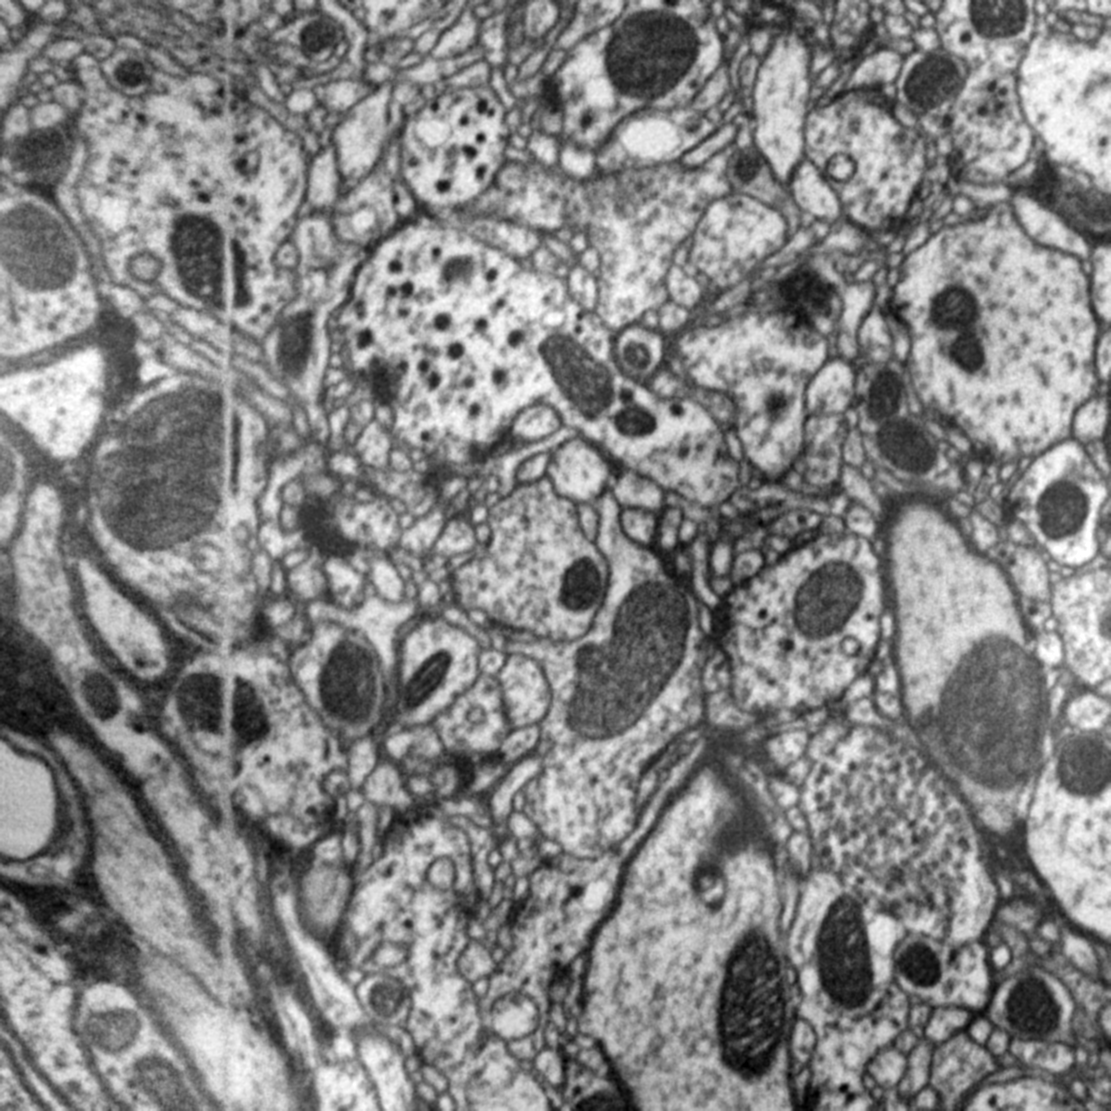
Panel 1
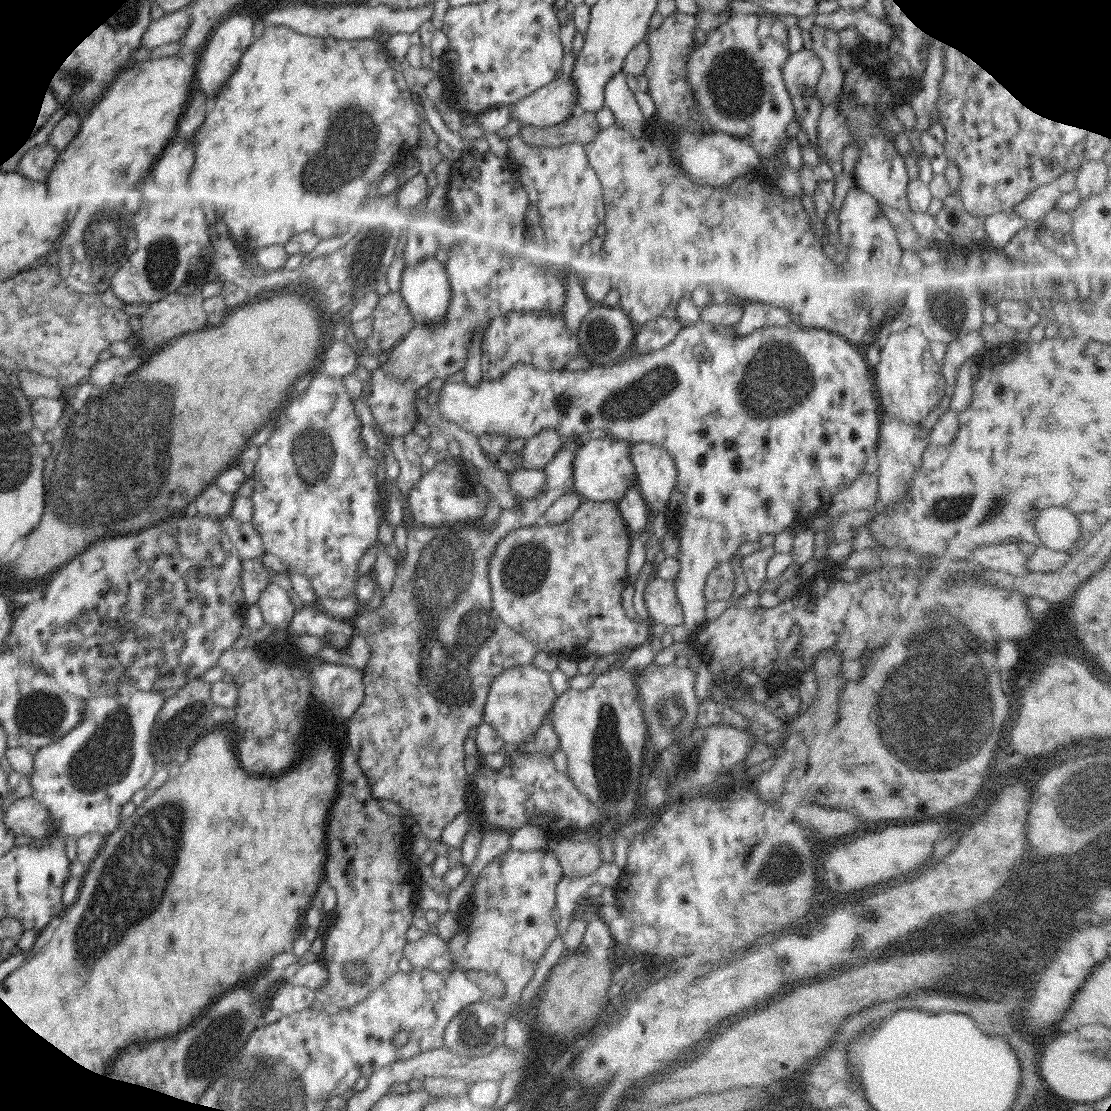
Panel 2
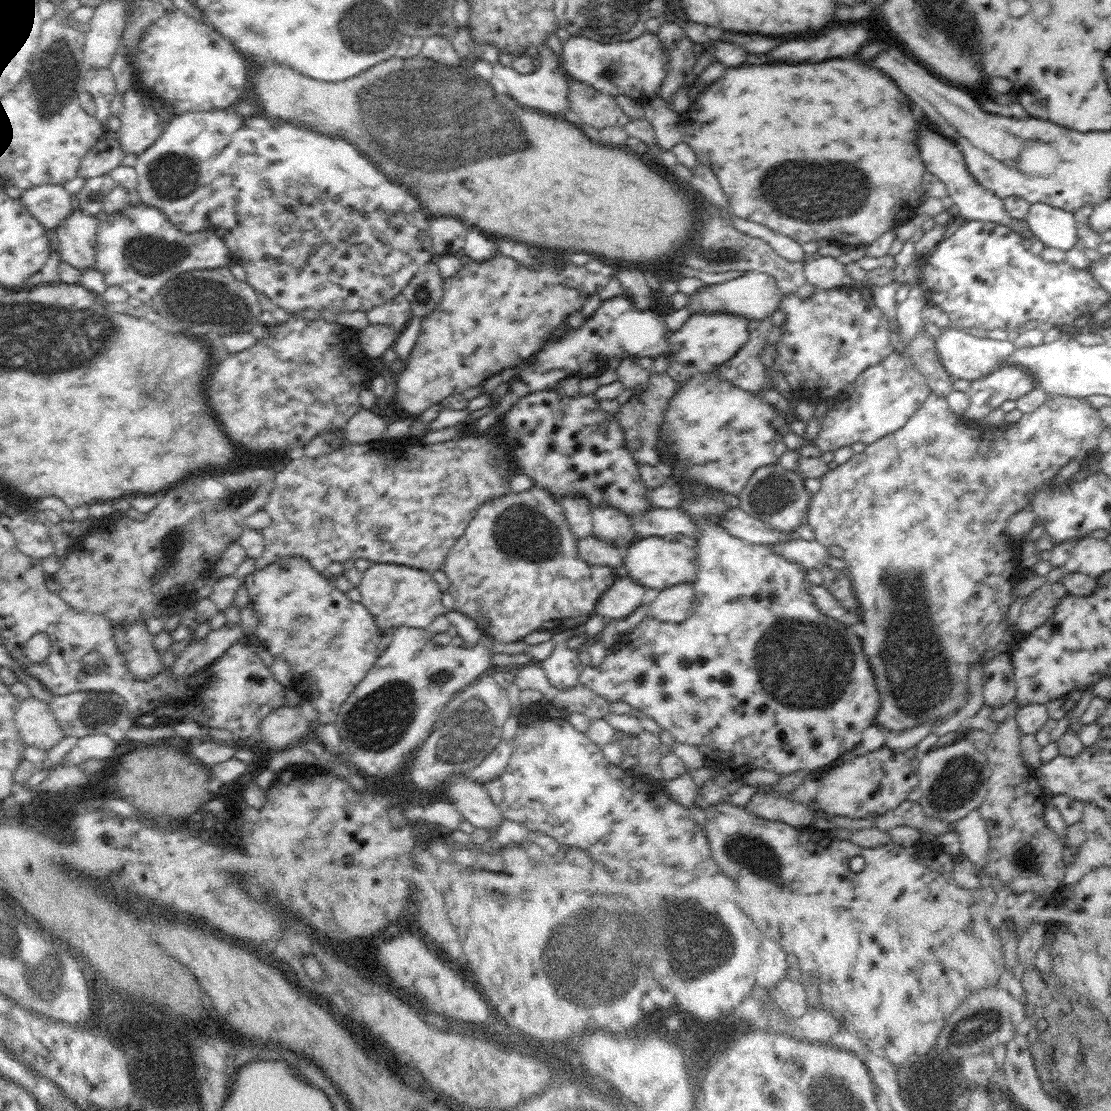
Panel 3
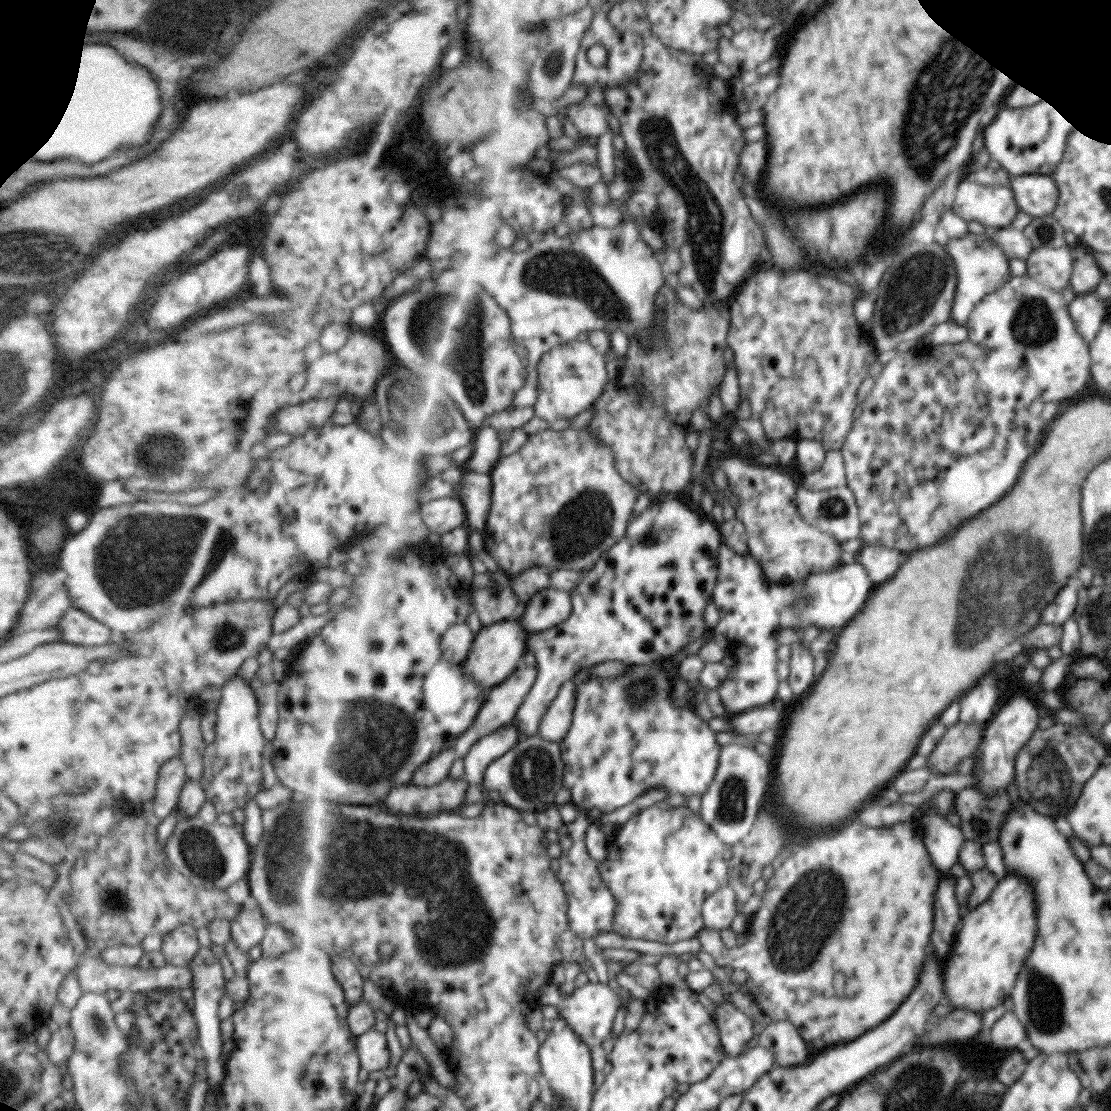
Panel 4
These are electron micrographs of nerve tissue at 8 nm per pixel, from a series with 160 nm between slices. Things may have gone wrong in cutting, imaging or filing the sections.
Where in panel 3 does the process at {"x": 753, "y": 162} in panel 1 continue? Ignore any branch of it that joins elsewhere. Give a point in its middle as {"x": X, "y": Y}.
{"x": 923, "y": 355}

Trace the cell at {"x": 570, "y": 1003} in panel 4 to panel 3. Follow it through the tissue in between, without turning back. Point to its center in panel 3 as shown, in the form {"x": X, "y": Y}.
{"x": 967, "y": 358}

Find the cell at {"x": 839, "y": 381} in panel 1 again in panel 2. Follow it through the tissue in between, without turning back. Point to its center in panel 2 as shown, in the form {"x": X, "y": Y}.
{"x": 427, "y": 289}

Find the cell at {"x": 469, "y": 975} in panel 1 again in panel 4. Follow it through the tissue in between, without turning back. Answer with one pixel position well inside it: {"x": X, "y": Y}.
{"x": 589, "y": 119}

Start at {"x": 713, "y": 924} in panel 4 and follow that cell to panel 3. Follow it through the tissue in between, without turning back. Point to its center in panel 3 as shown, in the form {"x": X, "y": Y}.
{"x": 823, "y": 274}

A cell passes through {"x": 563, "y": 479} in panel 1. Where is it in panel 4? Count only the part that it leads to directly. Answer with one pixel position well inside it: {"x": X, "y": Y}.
{"x": 495, "y": 652}

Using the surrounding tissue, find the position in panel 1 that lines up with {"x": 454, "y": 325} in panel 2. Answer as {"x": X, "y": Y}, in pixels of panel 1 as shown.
{"x": 768, "y": 416}

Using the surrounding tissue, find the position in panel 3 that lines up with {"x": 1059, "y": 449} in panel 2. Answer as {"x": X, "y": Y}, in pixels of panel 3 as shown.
{"x": 885, "y": 943}

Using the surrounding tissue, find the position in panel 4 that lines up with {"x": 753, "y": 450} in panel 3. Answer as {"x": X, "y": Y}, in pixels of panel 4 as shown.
{"x": 590, "y": 772}

